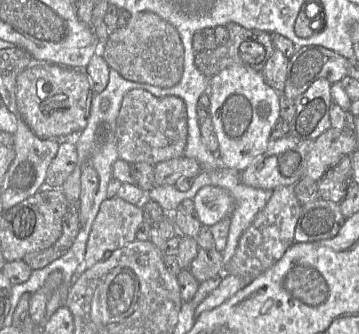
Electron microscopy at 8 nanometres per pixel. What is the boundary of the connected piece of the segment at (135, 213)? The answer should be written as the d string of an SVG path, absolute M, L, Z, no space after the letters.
M118 196L106 198L101 203L98 214L92 224L86 245L85 257L82 263L78 265L76 277L79 277L95 263L103 260L106 251L113 252L136 240L137 230L143 220L141 205L131 204Z

